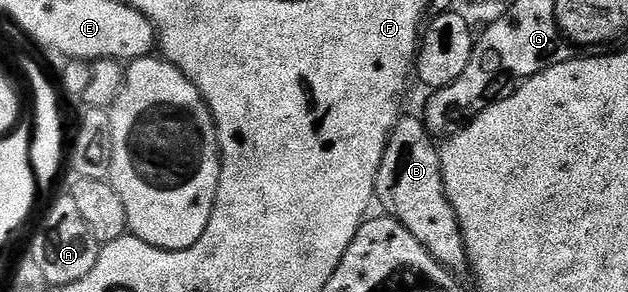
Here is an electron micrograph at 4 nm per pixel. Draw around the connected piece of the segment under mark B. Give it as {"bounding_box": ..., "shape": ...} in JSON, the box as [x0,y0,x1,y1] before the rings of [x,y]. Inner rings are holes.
{"bounding_box":[375,115,469,274],"shape":[[[400,115],[377,170],[375,194],[378,207],[380,204],[386,215],[401,222],[401,226],[405,226],[405,230],[409,230],[409,234],[413,234],[413,238],[417,238],[417,242],[421,242],[421,246],[425,246],[425,250],[441,262],[441,266],[463,274],[469,268],[467,247],[459,219],[447,197],[439,149],[436,137],[432,136],[418,115]]]}

